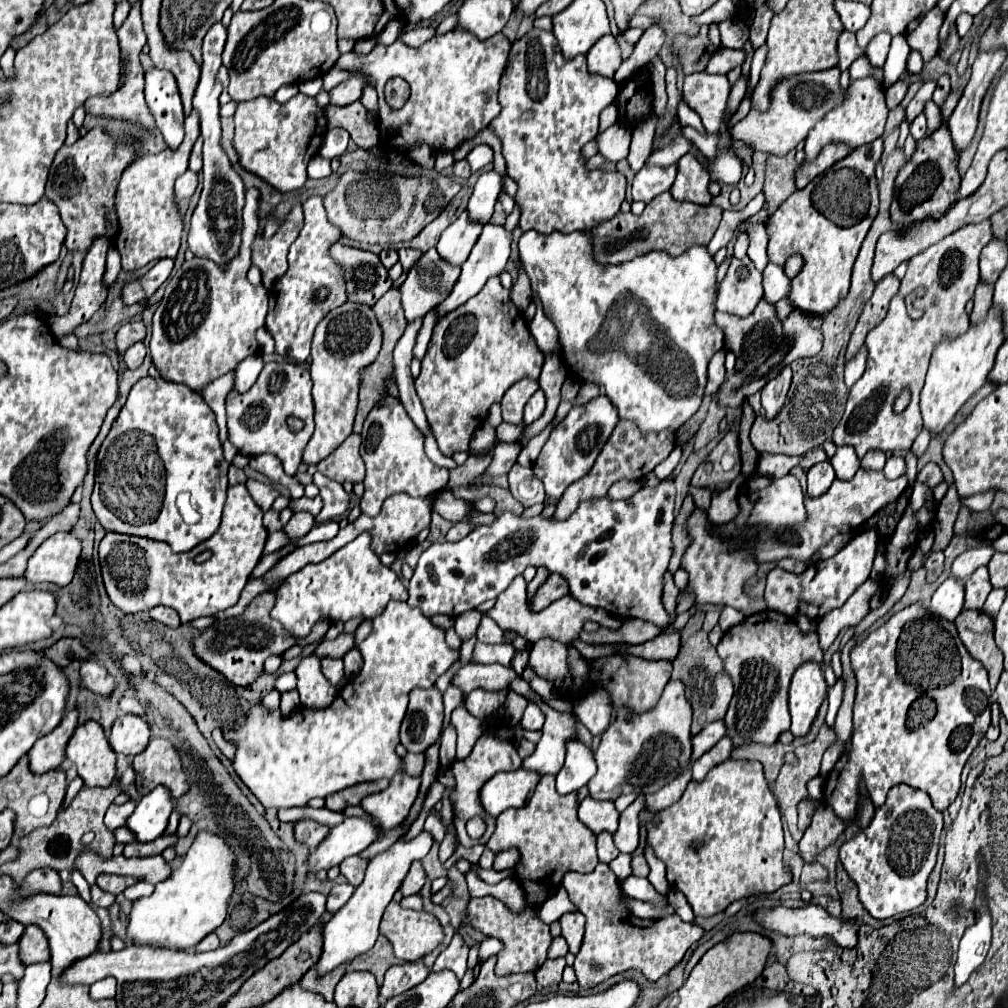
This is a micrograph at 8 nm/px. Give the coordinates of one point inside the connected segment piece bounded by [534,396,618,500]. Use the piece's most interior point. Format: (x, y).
(570, 451)

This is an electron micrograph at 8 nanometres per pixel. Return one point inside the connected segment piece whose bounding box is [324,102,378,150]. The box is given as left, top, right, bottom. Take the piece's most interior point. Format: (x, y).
(354, 117)

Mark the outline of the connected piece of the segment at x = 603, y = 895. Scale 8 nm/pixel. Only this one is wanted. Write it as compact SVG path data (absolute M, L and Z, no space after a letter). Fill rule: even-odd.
M598 864L590 874L578 874L578 872L566 874L564 888L570 900L586 916L584 942L574 962L576 980L580 988L586 990L626 970L640 970L650 982L656 982L658 978L668 974L684 958L686 950L692 944L696 944L704 934L704 928L682 922L678 914L660 920L636 918L622 904L618 878L608 864Z

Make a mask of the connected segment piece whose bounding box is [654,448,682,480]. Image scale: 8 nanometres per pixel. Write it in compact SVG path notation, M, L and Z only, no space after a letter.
M674 448L674 450L672 450L672 454L670 454L670 458L662 460L662 462L660 462L660 464L654 468L656 478L658 478L658 480L666 480L666 478L668 478L668 476L674 472L674 468L678 466L680 456L682 456L682 450L680 450L680 448Z

